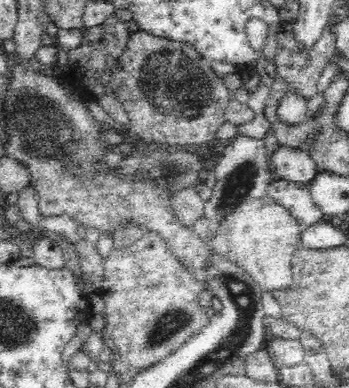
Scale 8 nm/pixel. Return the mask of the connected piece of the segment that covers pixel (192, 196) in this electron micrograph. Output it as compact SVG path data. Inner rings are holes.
M195 187L184 189L172 196L170 212L185 228L192 229L204 214L204 202Z

